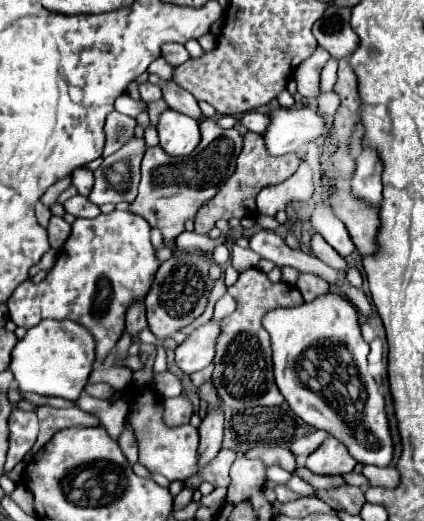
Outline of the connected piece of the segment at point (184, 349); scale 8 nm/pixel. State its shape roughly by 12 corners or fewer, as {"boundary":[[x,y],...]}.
{"boundary":[[219,323],[195,329],[177,349],[177,367],[191,375],[215,357]]}

